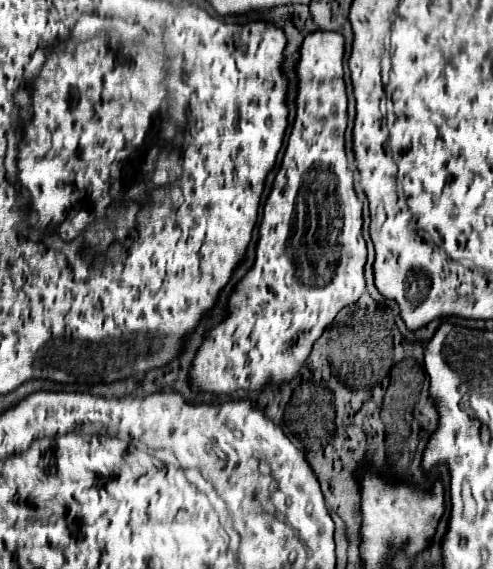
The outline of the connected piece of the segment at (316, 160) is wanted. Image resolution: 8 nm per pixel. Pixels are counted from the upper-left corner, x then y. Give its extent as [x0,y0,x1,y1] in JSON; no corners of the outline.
[190,31,366,393]

